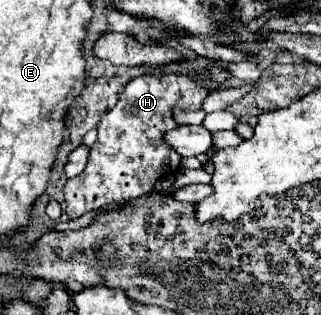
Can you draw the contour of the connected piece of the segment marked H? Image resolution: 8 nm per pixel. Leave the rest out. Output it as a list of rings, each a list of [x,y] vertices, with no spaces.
[[[142,75],[132,79],[118,97],[118,103],[106,113],[106,125],[98,125],[98,141],[90,151],[90,161],[82,175],[64,185],[66,215],[78,219],[108,203],[132,201],[154,191],[154,183],[180,167],[180,155],[162,143],[162,135],[176,129],[172,109],[200,109],[210,87],[188,75]]]

